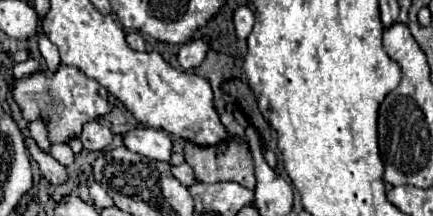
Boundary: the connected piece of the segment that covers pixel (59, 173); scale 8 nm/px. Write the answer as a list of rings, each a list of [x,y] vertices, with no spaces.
[[[25,128],[23,134],[25,134],[25,144],[27,144],[33,160],[39,164],[43,176],[45,176],[51,184],[61,184],[61,182],[65,182],[65,180],[67,180],[67,170],[65,170],[65,166],[61,166],[51,154],[43,152],[43,150],[37,146],[37,142],[35,142],[35,140],[31,138],[31,134],[29,134],[29,128]]]

